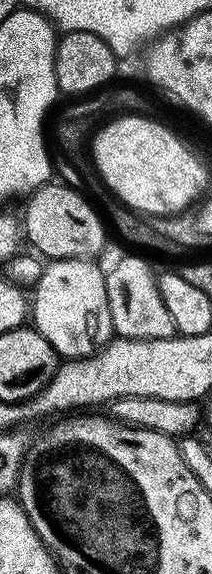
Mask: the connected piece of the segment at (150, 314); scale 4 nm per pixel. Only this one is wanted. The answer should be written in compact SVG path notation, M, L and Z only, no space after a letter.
M123 257L110 270L106 270L107 294L109 295L109 311L111 312L111 328L120 337L129 339L169 339L176 336L173 315L165 307L165 299L161 299L161 291L154 273L139 257Z

